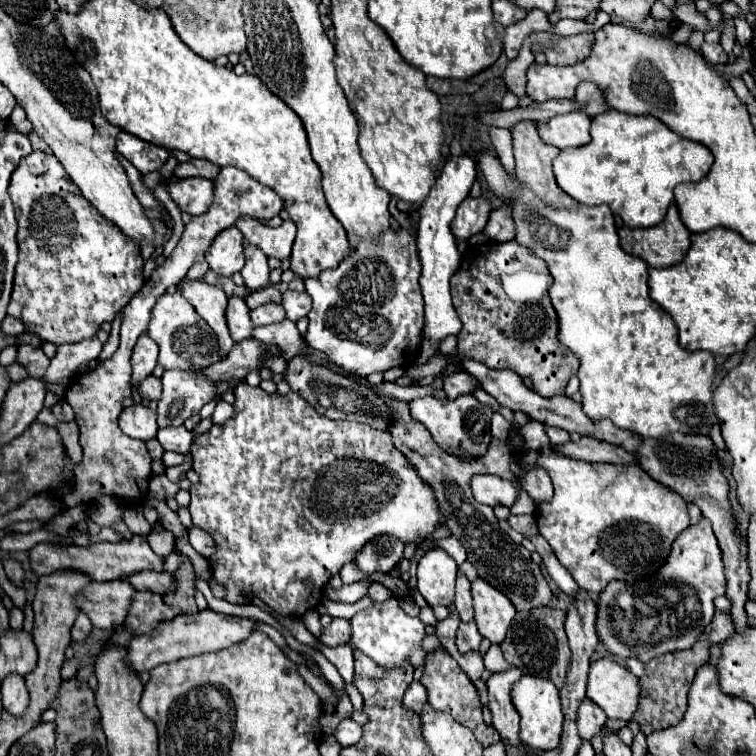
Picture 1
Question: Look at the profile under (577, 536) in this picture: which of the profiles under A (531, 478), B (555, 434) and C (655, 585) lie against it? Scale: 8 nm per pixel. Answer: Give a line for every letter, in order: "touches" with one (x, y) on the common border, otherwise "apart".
A: touches (551, 482)
B: touches (548, 437)
C: touches (645, 575)

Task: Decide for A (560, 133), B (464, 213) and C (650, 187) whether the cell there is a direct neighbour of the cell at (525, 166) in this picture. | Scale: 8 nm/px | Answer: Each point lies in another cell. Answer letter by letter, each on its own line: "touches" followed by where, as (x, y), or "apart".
A: touches (545, 141)
B: apart
C: touches (557, 183)

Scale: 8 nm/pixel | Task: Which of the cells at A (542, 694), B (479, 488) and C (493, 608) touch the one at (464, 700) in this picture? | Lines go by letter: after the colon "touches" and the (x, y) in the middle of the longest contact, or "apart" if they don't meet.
A: apart
B: apart
C: apart

